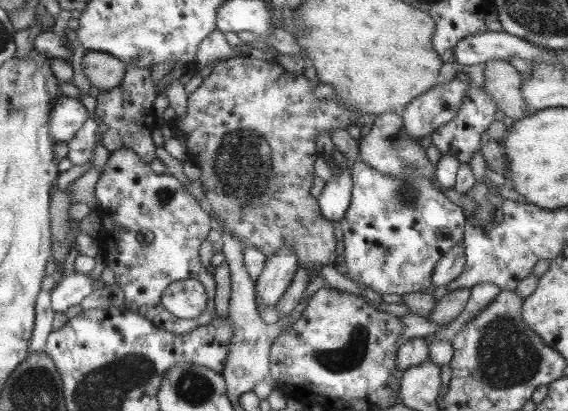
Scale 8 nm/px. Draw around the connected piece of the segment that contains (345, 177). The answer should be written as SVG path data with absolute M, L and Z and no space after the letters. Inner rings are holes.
M338 166L332 171L330 181L325 183L317 196L320 214L330 222L339 222L348 210L351 188L351 172L349 169L344 171Z

